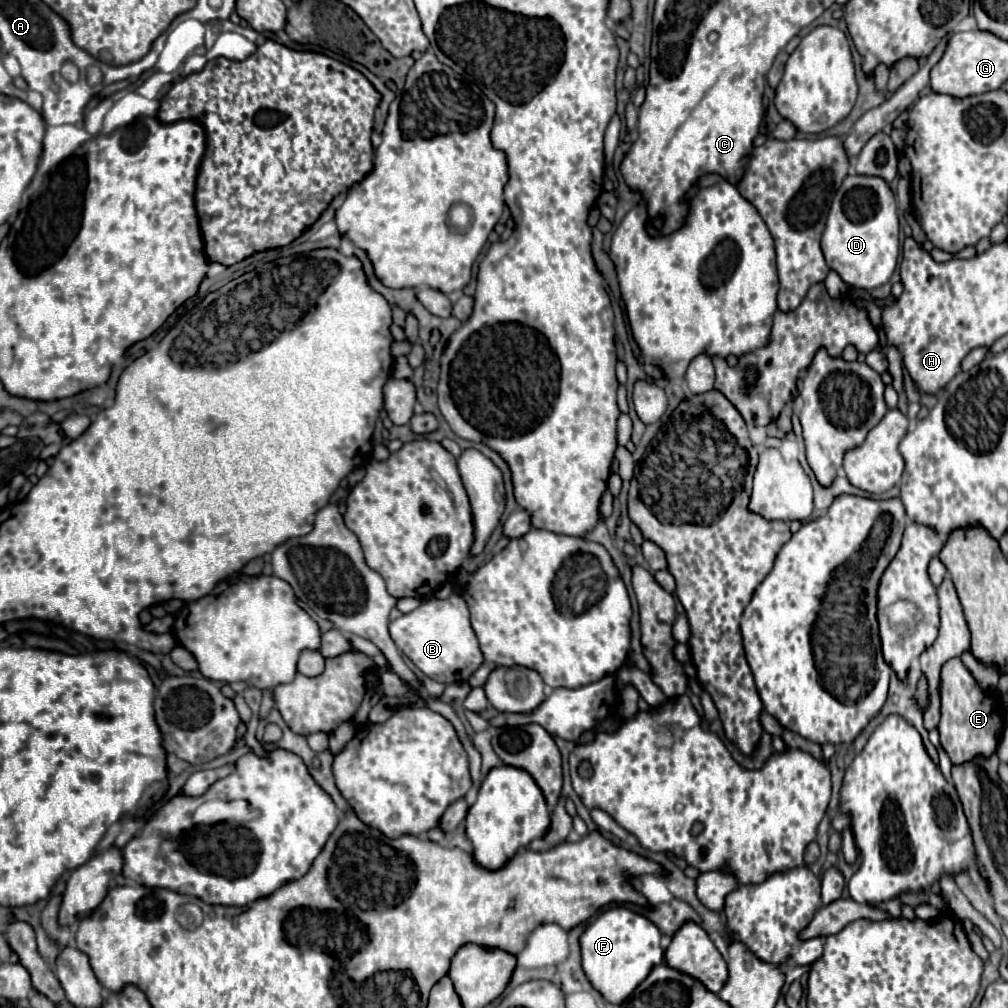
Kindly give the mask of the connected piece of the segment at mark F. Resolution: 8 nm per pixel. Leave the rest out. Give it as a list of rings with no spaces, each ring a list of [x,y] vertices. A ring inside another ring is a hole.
[[[609,908],[585,928],[579,938],[583,954],[583,970],[601,996],[611,1004],[621,1004],[651,972],[653,966],[663,962],[661,930],[645,916],[629,908]]]

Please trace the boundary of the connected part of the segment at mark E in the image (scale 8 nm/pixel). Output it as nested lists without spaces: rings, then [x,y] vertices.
[[[951,658],[941,668],[941,720],[939,720],[939,742],[951,758],[951,764],[965,764],[973,758],[989,758],[1001,740],[1005,710],[997,704],[995,696],[981,690],[979,682],[965,668],[961,658]]]

